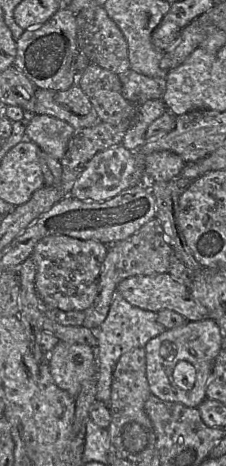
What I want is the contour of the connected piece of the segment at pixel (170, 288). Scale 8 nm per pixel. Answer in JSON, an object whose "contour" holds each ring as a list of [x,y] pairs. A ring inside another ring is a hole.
{"contour":[[[167,273],[132,276],[120,281],[117,293],[132,306],[151,312],[171,310],[189,322],[209,319],[207,309],[190,294],[189,289]]]}

